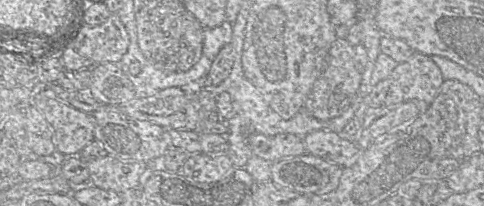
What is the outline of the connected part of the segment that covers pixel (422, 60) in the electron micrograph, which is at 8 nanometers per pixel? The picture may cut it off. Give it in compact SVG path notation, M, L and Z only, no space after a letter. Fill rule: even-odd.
M415 52L407 61L399 63L388 78L390 88L384 101L385 106L411 100L430 105L444 82L437 64L421 52Z

